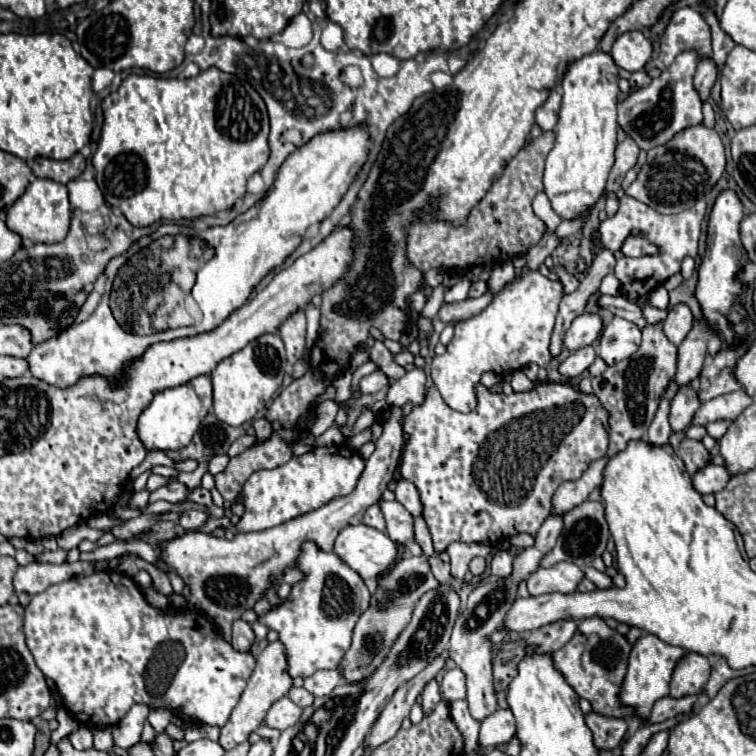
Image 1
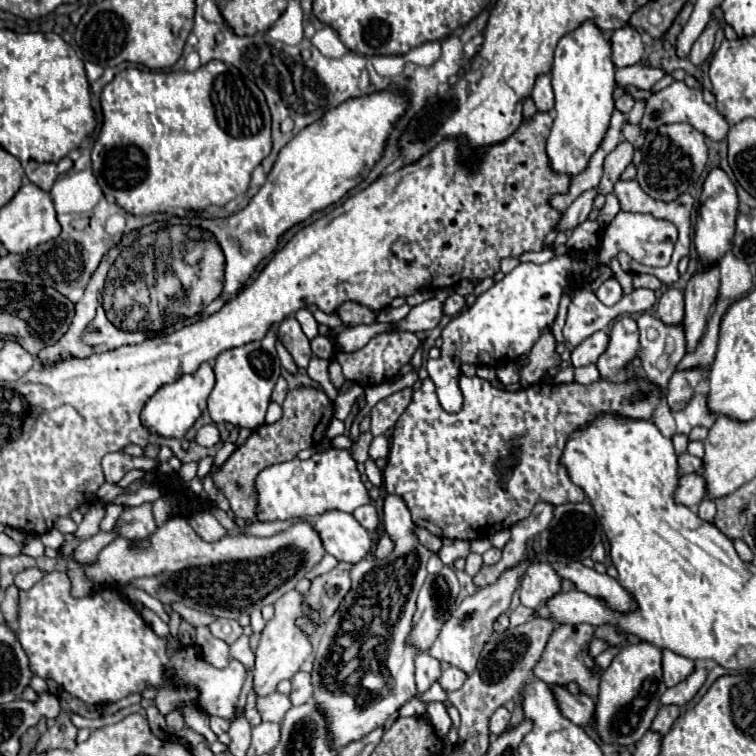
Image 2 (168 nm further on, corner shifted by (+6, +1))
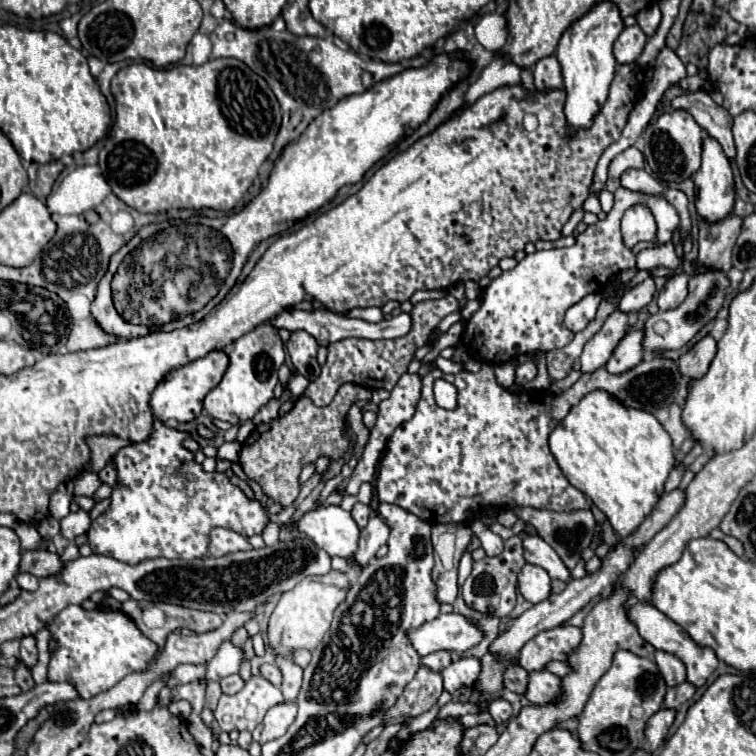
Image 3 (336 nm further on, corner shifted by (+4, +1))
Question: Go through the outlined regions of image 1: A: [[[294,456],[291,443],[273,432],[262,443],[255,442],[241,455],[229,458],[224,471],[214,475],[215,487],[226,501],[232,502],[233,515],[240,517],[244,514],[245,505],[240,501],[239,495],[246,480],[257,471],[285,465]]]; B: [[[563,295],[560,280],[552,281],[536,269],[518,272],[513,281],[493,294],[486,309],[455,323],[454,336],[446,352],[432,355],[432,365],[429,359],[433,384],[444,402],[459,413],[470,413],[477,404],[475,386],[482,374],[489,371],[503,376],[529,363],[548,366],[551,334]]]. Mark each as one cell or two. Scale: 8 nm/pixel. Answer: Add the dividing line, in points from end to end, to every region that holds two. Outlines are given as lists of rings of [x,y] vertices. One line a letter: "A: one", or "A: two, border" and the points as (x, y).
A: one
B: one

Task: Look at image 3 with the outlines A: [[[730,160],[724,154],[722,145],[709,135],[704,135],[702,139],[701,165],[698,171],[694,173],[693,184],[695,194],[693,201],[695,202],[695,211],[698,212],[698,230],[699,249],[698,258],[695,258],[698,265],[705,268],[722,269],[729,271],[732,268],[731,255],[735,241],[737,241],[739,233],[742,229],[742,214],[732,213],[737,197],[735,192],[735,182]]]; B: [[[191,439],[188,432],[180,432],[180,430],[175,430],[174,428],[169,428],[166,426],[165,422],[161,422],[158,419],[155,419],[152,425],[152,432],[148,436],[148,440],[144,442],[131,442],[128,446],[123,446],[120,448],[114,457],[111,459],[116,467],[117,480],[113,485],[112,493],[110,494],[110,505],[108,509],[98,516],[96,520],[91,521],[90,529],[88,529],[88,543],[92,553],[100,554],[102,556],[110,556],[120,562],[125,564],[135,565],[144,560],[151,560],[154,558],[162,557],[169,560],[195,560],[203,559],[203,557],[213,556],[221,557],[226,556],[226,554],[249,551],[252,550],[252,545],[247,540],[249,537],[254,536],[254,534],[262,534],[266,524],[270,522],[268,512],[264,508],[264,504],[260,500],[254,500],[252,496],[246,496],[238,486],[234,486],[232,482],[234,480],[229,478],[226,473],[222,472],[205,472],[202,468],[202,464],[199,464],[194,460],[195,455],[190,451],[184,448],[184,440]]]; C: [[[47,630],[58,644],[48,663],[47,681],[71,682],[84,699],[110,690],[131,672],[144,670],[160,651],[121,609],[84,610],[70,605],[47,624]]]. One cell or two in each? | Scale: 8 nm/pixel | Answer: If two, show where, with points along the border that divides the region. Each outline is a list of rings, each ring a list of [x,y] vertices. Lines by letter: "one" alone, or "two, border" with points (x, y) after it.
A: two, border (731, 213), (716, 220), (699, 217)
B: two, border (246, 539), (226, 527), (214, 527), (209, 533), (207, 547), (209, 554)
C: one

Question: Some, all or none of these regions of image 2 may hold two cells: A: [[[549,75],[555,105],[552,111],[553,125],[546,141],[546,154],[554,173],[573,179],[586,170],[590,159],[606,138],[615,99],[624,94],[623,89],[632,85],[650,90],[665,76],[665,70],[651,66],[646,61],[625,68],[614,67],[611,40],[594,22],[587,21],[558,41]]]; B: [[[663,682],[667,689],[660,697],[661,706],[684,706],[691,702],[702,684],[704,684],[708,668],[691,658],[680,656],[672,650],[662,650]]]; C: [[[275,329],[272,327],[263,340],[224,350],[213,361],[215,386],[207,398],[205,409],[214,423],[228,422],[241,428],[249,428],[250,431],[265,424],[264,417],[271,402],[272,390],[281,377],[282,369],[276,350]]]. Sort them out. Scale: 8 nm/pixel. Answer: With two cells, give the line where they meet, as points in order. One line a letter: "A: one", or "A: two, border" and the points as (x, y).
A: two, border (617, 68), (614, 71), (614, 80), (616, 82), (612, 92), (614, 99)
B: two, border (698, 664), (686, 679), (667, 688)
C: one

